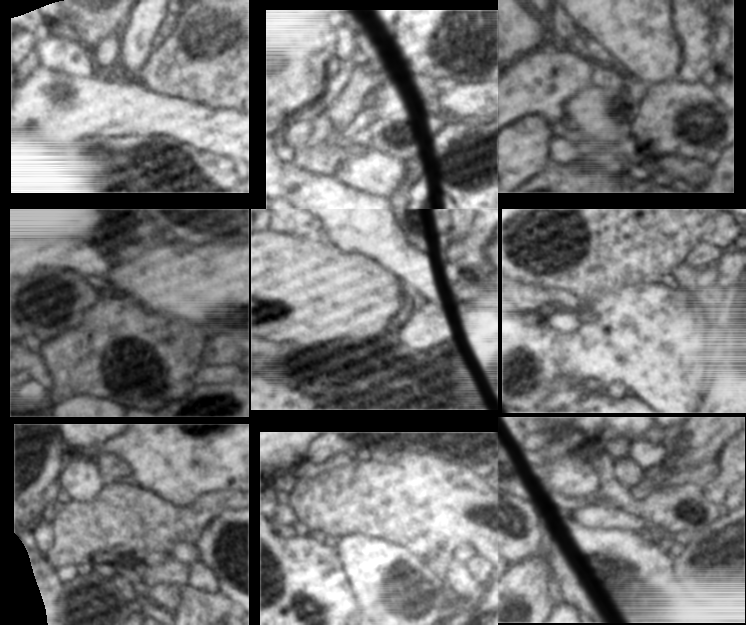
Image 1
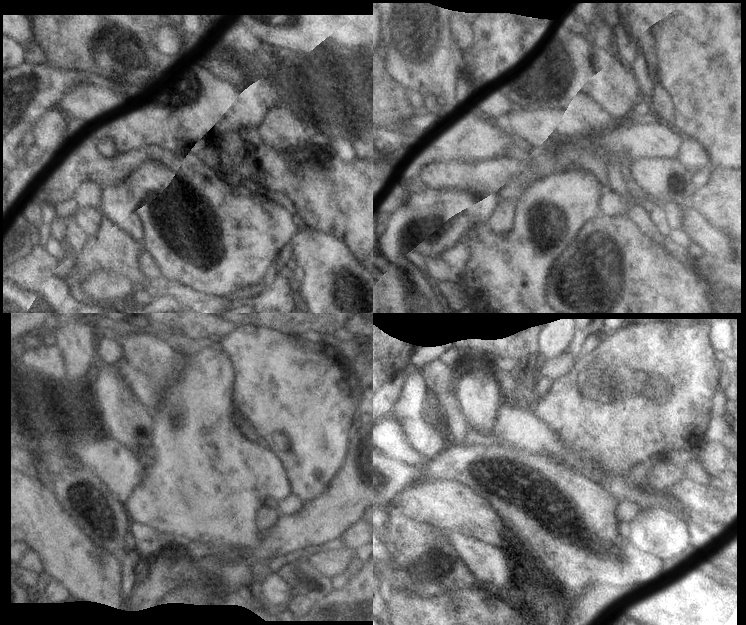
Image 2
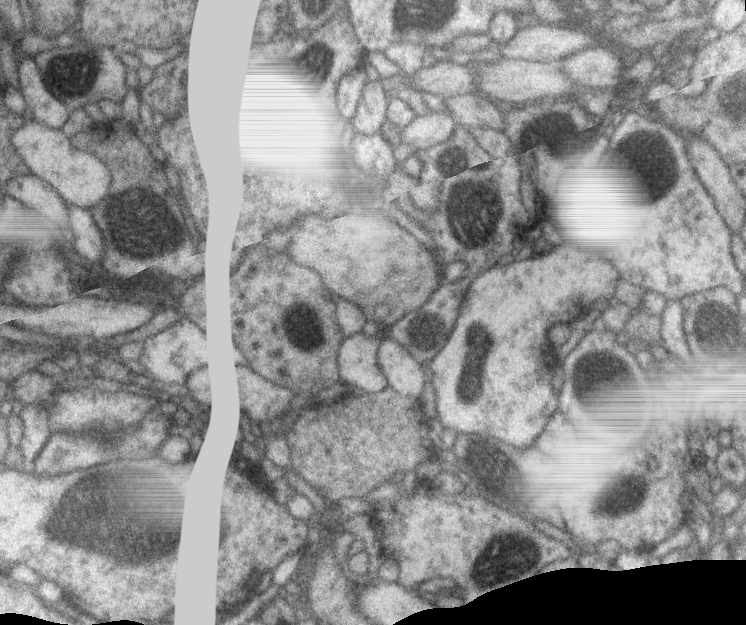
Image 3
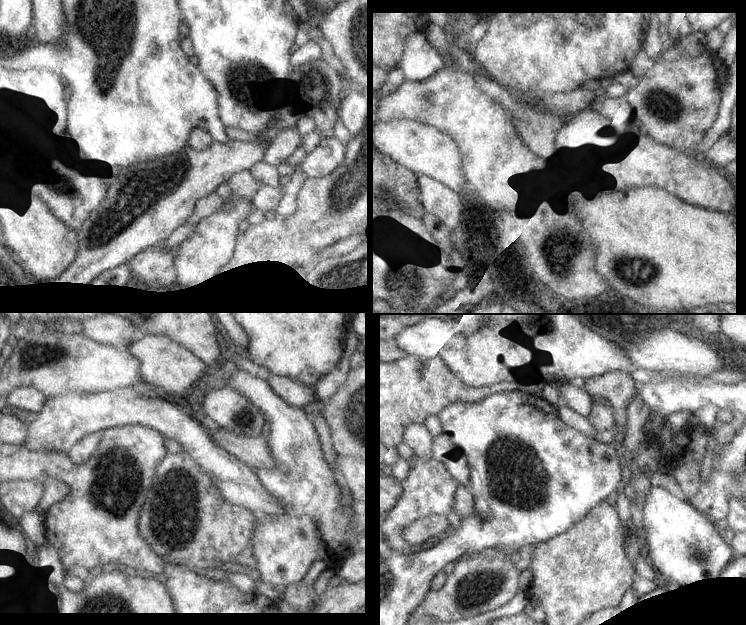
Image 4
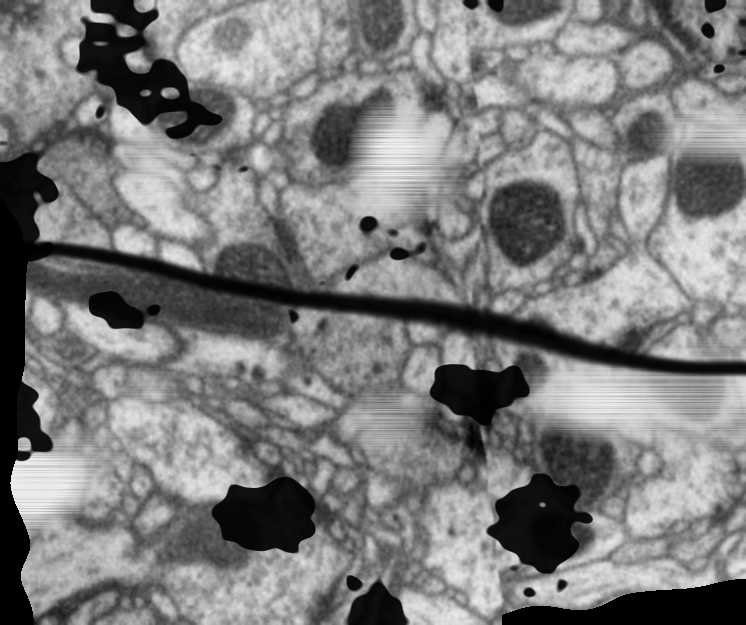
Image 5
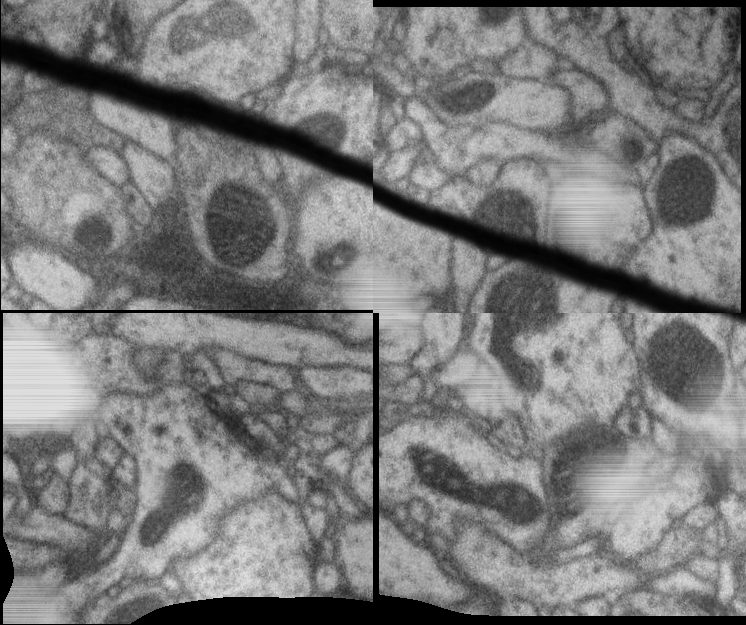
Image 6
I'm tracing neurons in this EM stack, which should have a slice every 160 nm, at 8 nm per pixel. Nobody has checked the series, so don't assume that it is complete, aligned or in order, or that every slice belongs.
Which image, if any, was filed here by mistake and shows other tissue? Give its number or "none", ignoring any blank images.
none

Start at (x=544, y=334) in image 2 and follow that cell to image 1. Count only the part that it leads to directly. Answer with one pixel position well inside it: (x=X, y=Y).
(x=147, y=16)

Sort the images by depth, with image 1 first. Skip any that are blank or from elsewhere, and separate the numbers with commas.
1, 2, 4, 6, 5, 3

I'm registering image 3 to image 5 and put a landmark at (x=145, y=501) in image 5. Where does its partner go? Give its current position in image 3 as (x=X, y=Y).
(x=38, y=468)

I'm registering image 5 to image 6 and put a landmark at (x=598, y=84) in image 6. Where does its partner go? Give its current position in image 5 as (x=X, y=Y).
(x=632, y=60)

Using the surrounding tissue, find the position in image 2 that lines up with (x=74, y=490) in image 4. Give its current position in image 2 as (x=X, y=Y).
(x=491, y=244)

